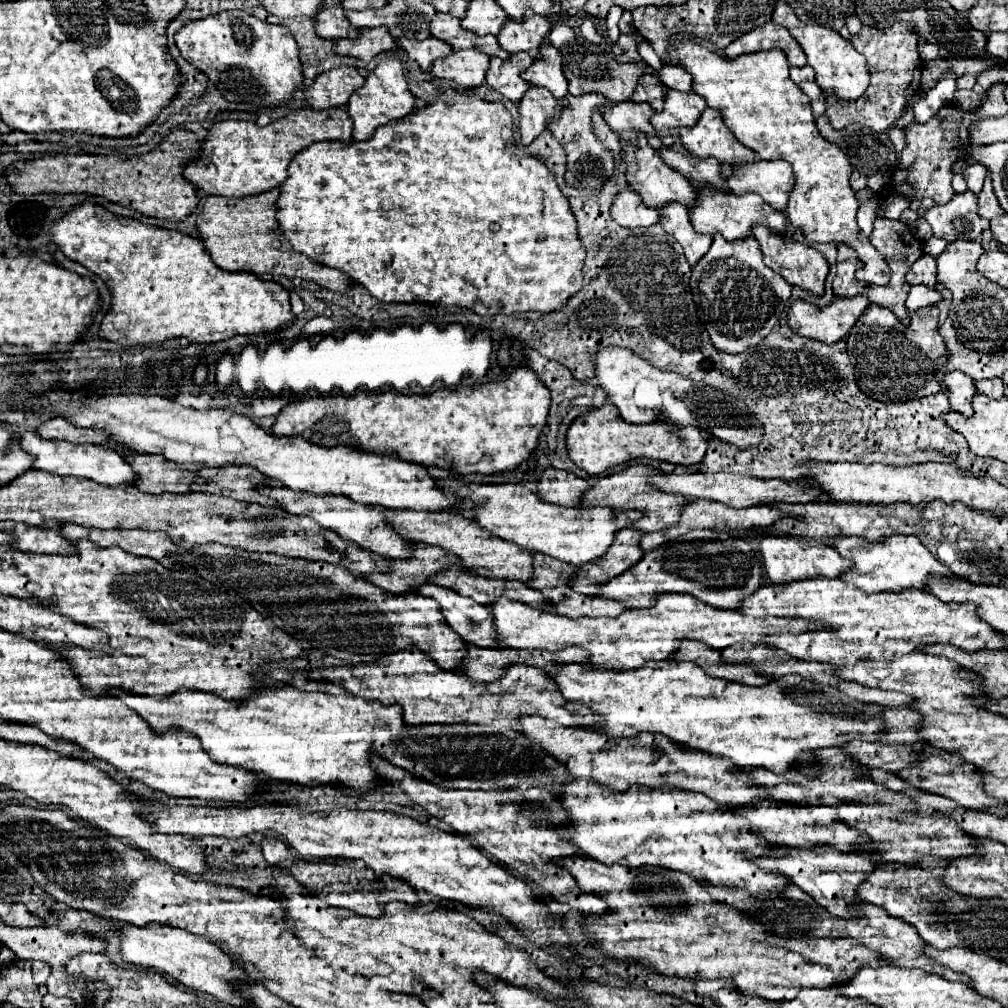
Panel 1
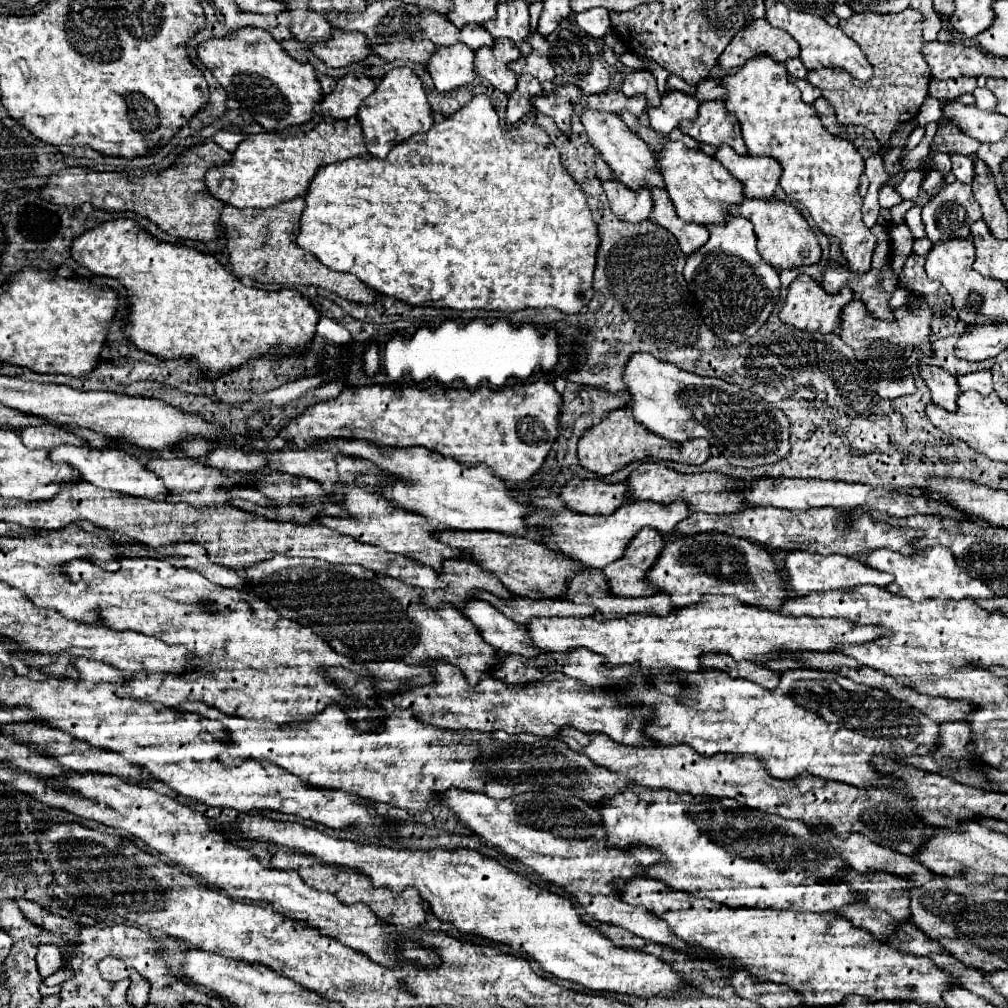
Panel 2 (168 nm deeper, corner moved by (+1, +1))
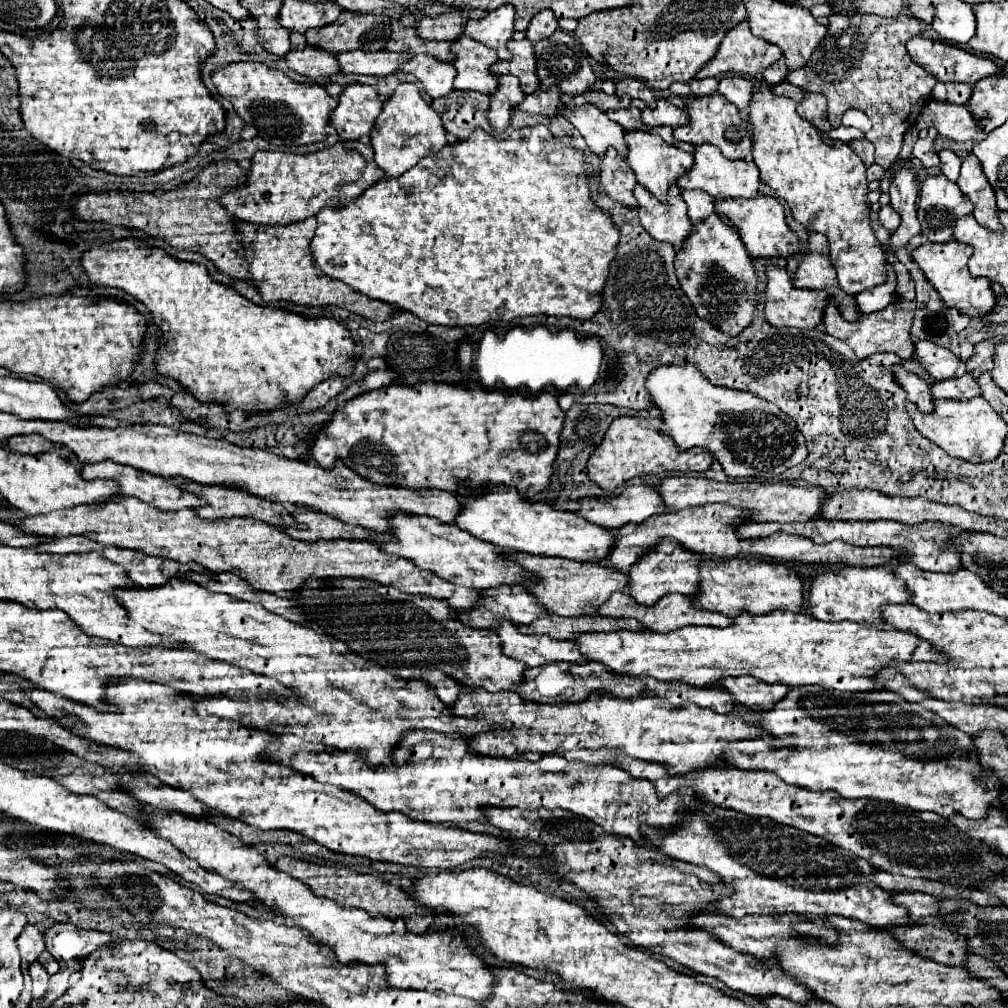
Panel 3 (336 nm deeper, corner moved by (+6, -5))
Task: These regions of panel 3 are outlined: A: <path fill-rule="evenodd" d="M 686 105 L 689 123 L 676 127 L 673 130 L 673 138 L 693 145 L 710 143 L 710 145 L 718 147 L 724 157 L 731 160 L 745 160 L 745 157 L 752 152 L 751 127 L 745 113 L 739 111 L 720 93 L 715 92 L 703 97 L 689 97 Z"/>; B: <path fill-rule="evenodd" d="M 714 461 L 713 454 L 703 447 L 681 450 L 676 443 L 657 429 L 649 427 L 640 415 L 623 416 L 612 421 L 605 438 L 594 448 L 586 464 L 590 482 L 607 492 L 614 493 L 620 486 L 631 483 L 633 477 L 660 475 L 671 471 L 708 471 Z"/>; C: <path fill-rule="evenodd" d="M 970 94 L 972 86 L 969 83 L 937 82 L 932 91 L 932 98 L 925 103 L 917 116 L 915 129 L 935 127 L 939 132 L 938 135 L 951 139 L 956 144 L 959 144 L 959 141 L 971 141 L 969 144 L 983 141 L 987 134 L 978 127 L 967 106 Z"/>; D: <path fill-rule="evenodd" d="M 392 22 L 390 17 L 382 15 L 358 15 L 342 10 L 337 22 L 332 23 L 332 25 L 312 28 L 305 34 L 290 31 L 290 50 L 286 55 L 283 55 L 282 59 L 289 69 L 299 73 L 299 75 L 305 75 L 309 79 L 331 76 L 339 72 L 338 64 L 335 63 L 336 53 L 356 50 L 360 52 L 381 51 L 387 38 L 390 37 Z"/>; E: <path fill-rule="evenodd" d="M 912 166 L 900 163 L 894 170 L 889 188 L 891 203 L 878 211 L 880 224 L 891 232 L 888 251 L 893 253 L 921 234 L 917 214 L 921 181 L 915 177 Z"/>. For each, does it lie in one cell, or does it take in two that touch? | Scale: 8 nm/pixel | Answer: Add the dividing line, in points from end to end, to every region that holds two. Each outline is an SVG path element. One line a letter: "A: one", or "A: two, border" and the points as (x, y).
A: one
B: one
C: two, border (932, 98), (949, 102), (966, 105)
D: two, border (304, 34), (305, 42), (310, 47), (317, 47), (323, 51), (335, 54)
E: two, border (890, 203), (900, 215), (900, 223), (892, 234)

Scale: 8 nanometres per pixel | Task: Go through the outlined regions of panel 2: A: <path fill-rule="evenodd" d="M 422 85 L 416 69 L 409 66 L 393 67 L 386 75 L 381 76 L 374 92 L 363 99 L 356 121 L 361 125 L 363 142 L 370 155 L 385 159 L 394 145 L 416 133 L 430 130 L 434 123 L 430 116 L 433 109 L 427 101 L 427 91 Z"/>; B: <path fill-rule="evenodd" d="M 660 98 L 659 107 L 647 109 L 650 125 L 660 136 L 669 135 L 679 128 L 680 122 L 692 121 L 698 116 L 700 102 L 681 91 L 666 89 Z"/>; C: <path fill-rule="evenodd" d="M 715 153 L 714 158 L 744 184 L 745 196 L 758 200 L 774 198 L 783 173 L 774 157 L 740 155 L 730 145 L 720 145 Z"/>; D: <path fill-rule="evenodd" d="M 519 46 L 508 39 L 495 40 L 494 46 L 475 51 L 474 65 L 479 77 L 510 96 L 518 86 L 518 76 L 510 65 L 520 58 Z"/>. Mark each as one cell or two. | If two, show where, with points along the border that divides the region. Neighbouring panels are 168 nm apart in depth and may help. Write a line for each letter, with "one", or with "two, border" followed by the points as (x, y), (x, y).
A: one
B: one
C: one
D: one

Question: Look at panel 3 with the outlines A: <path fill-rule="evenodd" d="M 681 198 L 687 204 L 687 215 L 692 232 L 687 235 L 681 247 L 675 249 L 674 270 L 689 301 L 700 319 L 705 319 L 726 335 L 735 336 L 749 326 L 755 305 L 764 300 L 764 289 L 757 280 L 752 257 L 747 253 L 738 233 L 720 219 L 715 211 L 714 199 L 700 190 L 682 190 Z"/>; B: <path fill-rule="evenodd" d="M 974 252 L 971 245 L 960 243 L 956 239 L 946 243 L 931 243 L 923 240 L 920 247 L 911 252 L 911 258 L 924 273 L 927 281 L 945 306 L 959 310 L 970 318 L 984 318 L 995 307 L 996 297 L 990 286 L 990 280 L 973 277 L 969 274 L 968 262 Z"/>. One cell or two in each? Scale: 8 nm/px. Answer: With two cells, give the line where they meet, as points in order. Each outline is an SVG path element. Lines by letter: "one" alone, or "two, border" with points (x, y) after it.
A: one
B: one

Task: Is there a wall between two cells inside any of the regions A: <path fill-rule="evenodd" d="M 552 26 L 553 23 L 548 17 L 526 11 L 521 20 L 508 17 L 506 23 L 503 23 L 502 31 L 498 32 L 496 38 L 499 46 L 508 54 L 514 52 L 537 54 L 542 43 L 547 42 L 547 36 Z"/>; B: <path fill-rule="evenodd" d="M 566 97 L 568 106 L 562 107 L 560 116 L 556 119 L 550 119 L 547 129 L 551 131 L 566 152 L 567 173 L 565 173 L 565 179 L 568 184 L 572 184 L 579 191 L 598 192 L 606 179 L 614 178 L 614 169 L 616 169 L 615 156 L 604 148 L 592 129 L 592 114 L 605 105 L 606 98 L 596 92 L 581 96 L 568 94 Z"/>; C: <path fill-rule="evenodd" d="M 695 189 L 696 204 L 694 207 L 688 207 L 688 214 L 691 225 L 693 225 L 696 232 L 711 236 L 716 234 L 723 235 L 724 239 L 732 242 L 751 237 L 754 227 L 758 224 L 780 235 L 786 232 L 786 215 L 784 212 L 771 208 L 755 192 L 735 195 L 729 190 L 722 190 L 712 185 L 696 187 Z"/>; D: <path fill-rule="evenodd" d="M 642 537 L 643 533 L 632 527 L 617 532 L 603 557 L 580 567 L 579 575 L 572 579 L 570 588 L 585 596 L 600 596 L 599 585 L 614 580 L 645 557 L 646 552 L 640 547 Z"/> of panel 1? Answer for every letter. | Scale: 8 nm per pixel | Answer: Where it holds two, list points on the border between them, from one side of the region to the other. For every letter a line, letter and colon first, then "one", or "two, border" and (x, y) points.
A: one
B: one
C: one
D: one

